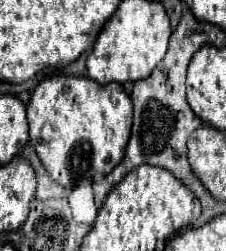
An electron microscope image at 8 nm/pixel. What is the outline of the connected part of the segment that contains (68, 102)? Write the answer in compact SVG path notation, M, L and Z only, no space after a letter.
M52 75L40 81L26 107L30 123L30 145L40 157L50 177L62 187L76 187L82 179L92 179L96 173L108 175L124 157L132 127L132 101L120 83L100 85L88 77Z

